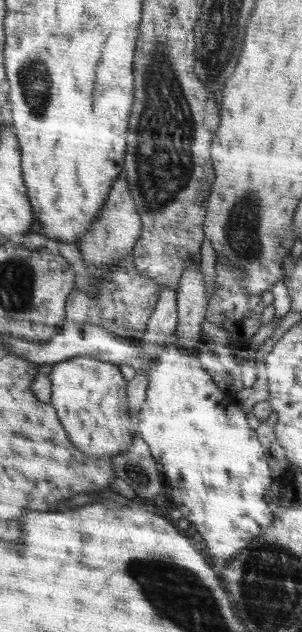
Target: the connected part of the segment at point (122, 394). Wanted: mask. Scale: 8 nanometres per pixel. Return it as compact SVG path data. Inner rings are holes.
M82 355L77 358L69 358L58 362L53 366L52 372L48 375L52 383L51 405L57 409L59 421L63 425L69 441L83 453L95 457L95 459L112 459L119 452L130 448L132 437L137 433L136 420L129 412L127 406L126 381L119 366L101 361L92 355Z

